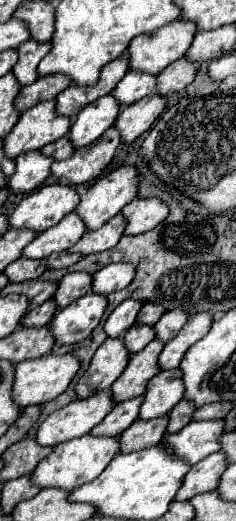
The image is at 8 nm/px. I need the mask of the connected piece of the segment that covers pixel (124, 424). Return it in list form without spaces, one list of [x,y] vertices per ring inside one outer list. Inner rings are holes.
[[[132,398],[126,402],[120,402],[112,408],[112,412],[90,430],[92,436],[120,436],[136,418],[138,418],[140,398]]]

